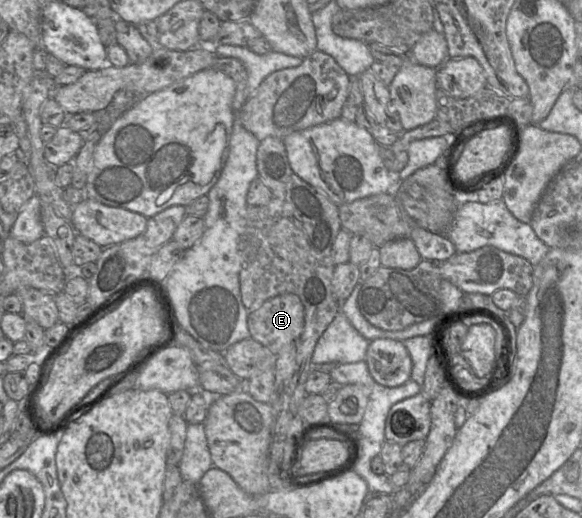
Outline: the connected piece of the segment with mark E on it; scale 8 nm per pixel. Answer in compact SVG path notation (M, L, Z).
M294 293L276 295L264 301L258 309L250 311L247 323L251 337L277 355L287 344L295 343L302 334L305 325L304 305Z

